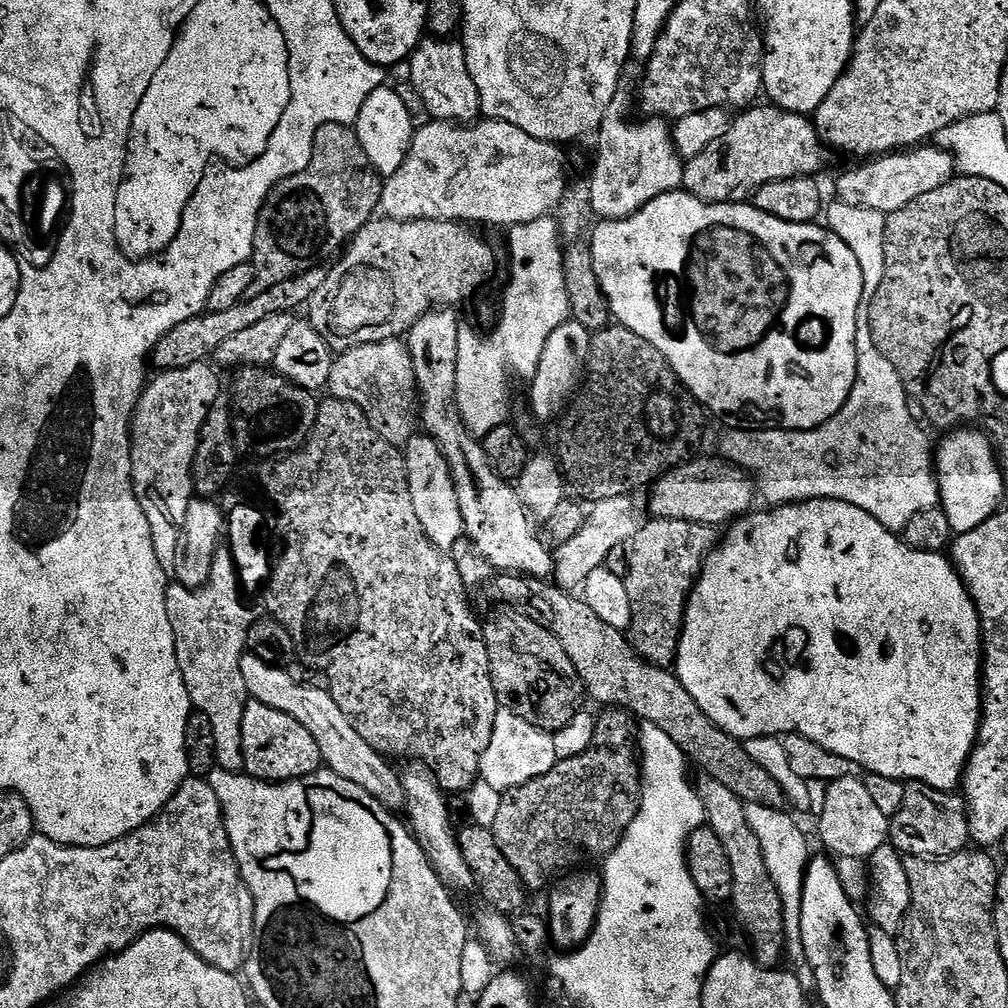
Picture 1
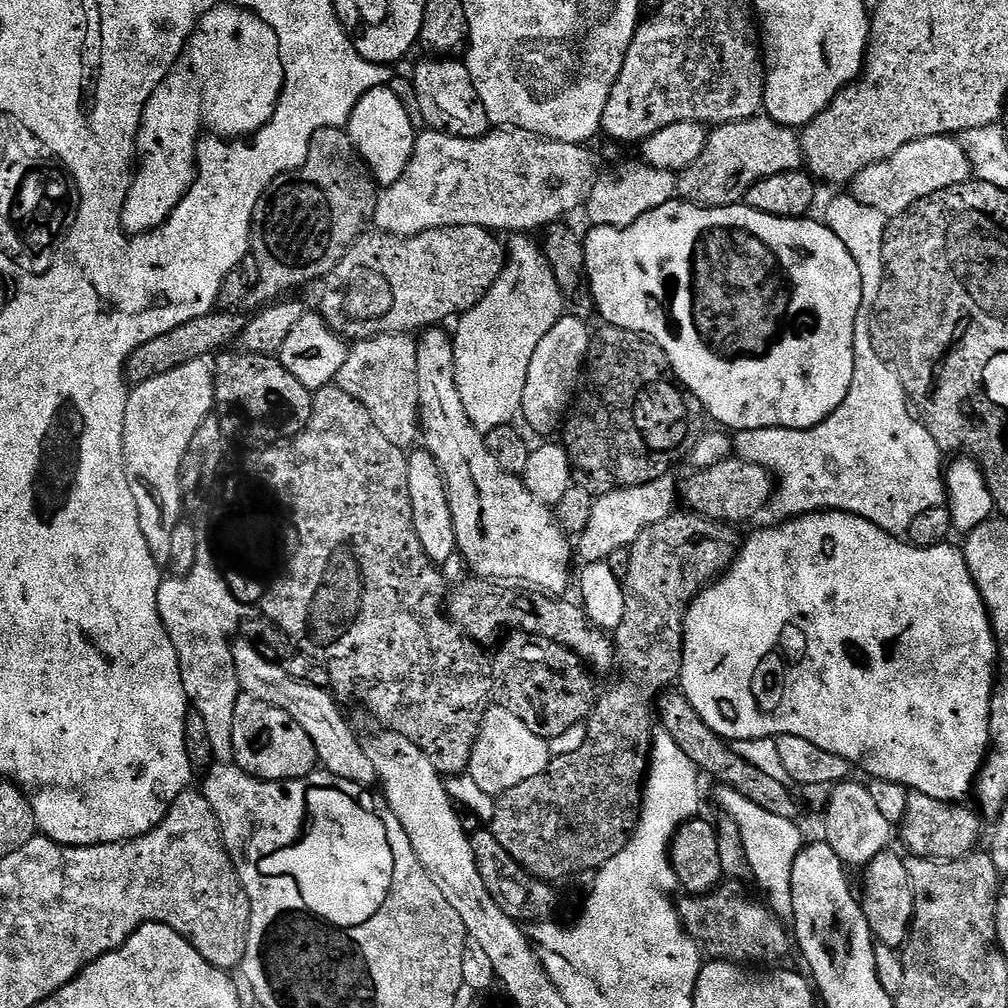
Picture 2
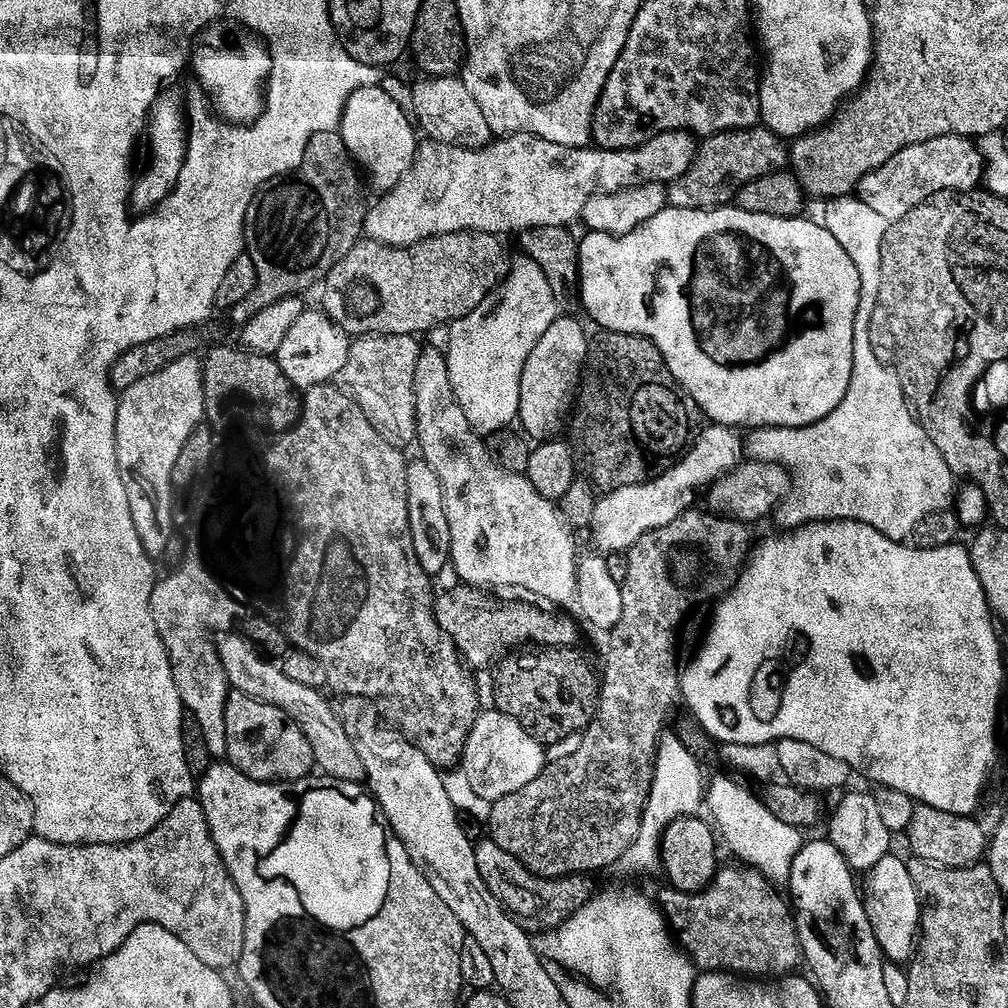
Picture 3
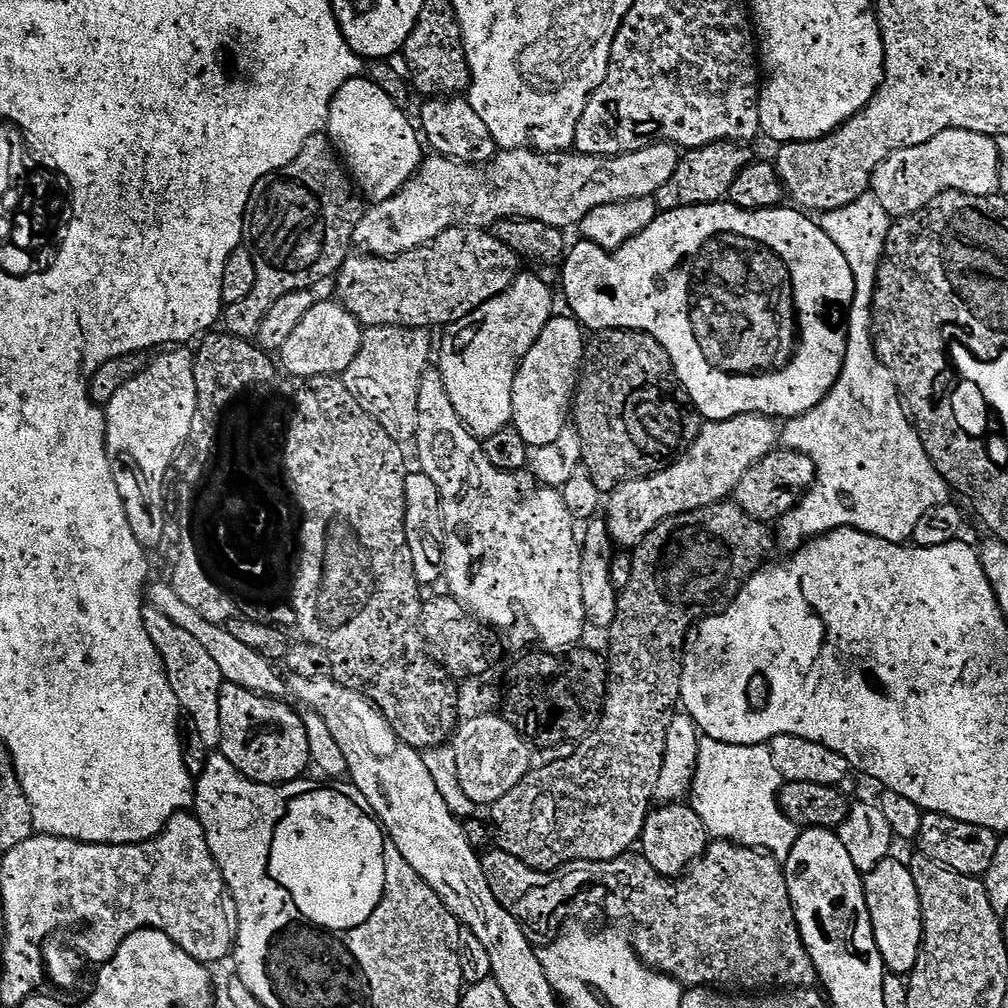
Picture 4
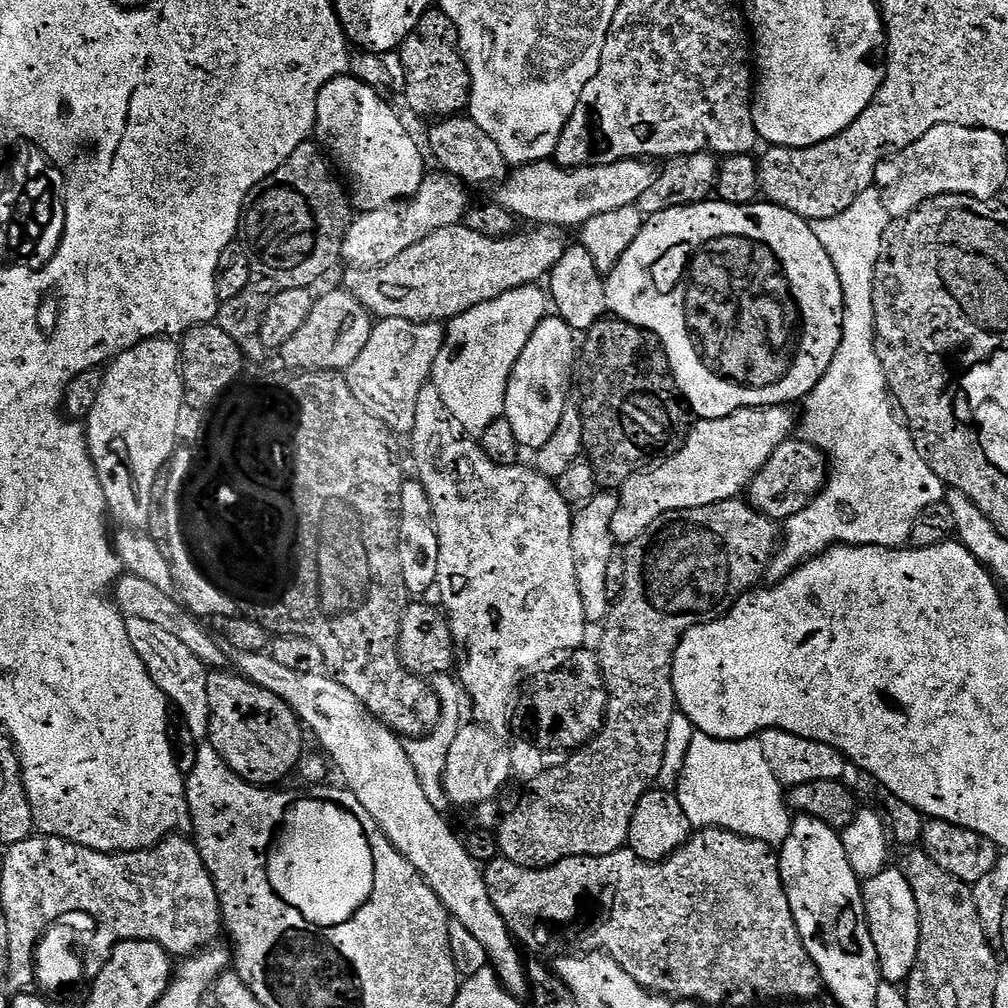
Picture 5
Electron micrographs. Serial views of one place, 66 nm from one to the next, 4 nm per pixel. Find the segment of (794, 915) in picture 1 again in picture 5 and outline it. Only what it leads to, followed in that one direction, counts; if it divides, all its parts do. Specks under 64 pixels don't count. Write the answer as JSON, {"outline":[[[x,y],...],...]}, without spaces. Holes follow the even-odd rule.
{"outline":[[[693,735],[690,750],[686,754],[684,769],[675,785],[674,794],[692,826],[702,828],[728,829],[739,836],[764,841],[772,847],[781,847],[789,837],[792,820],[784,799],[783,785],[777,780],[766,762],[766,754],[760,756],[762,746],[759,739],[715,740],[713,736]]]}

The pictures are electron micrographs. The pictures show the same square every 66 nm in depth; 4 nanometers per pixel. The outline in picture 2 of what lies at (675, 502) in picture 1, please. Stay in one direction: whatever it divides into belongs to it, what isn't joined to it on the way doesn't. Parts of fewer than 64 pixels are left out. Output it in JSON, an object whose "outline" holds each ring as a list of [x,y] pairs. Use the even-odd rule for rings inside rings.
{"outline":[[[729,458],[692,475],[696,476],[689,478],[685,488],[683,485],[682,500],[689,504],[687,507],[697,516],[709,516],[712,520],[723,520],[726,524],[740,526],[743,520],[754,519],[763,508],[765,511],[771,505],[774,477],[754,462]]]}

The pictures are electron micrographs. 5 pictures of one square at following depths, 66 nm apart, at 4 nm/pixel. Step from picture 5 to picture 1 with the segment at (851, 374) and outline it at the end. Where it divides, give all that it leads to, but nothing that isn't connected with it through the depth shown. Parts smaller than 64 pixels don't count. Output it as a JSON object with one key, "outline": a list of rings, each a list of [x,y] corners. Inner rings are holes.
{"outline":[[[832,202],[826,208],[826,227],[838,238],[842,238],[842,242],[846,242],[846,246],[850,246],[854,258],[858,258],[858,266],[862,266],[862,278],[864,279],[864,289],[862,290],[861,308],[858,310],[858,326],[856,327],[856,357],[858,358],[858,370],[856,371],[856,381],[850,390],[850,394],[846,398],[846,402],[842,406],[842,410],[838,410],[838,414],[834,414],[834,418],[830,418],[822,426],[811,428],[810,430],[802,430],[794,432],[786,428],[766,428],[763,430],[728,430],[725,431],[724,441],[721,442],[720,448],[723,459],[729,464],[736,464],[742,471],[748,473],[752,477],[757,489],[759,499],[765,500],[765,505],[779,506],[781,504],[796,504],[800,500],[837,500],[838,502],[850,502],[850,506],[858,506],[858,510],[866,510],[866,514],[870,514],[870,518],[878,518],[878,522],[882,522],[882,526],[886,526],[886,530],[897,534],[903,533],[906,522],[910,522],[910,518],[914,518],[914,514],[918,514],[921,510],[930,510],[937,507],[940,502],[940,487],[936,481],[936,469],[934,467],[934,444],[928,441],[926,433],[920,429],[921,421],[912,417],[914,413],[913,405],[910,403],[910,397],[907,390],[904,389],[902,378],[898,374],[898,370],[890,361],[884,357],[882,350],[878,350],[878,346],[872,341],[872,331],[870,330],[870,322],[868,321],[868,310],[870,302],[874,298],[874,294],[878,294],[878,286],[882,286],[882,278],[886,274],[886,250],[884,249],[884,239],[886,238],[886,222],[887,215],[878,210],[866,210],[866,206],[846,206],[839,202]]]}

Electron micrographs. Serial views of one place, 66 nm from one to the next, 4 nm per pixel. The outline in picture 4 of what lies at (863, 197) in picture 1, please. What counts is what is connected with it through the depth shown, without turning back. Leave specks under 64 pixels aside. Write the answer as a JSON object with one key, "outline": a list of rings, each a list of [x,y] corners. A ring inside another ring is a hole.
{"outline":[[[951,128],[922,146],[910,146],[890,154],[872,173],[870,192],[882,202],[889,216],[909,216],[943,192],[968,192],[991,196],[1000,186],[1000,159],[995,139],[970,130]]]}

